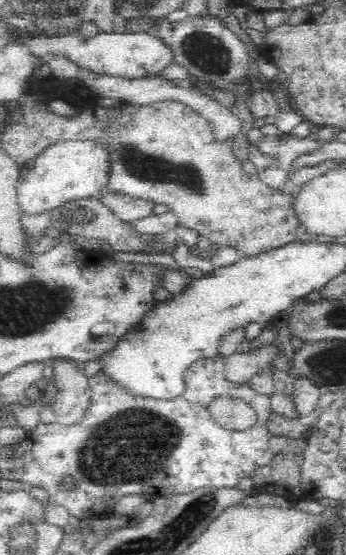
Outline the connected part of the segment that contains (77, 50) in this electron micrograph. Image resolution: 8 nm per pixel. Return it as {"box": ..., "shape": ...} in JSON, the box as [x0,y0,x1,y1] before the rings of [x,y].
{"box":[31,32,175,79],"shape":[[[148,32],[99,33],[95,38],[85,40],[79,38],[77,34],[73,34],[69,38],[61,38],[61,40],[56,37],[46,37],[45,39],[37,37],[31,40],[31,51],[39,53],[39,55],[47,55],[47,63],[51,61],[52,54],[63,53],[81,67],[89,68],[97,73],[119,75],[131,79],[151,77],[163,71],[166,67],[175,64],[175,55],[173,55],[171,47]]]}

